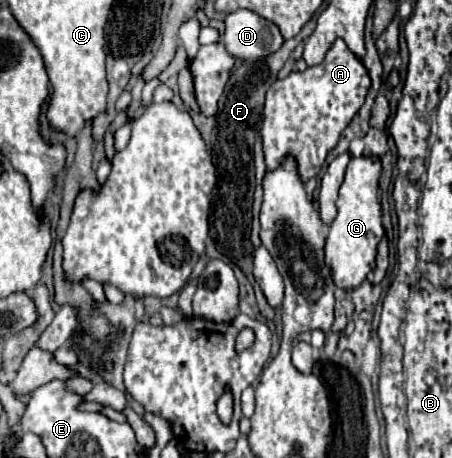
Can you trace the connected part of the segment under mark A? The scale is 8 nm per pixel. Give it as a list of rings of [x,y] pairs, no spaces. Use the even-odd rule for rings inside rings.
[[[337,38],[329,48],[325,60],[317,66],[309,66],[303,72],[291,72],[283,80],[275,80],[267,92],[261,142],[267,170],[277,170],[279,162],[291,154],[297,162],[297,170],[303,182],[315,178],[325,164],[329,150],[335,148],[341,132],[349,126],[357,110],[363,106],[371,78],[367,68],[347,44]]]

